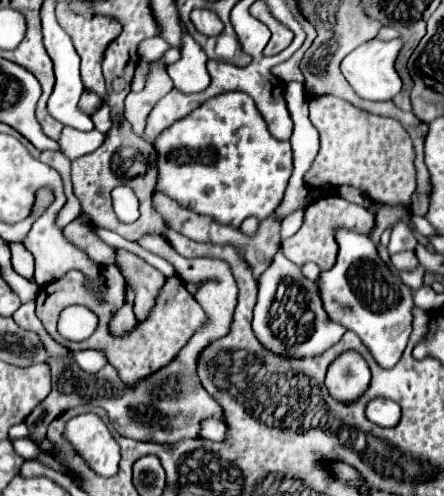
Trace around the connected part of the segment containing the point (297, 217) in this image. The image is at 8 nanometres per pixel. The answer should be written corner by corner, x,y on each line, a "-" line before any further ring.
309,198
305,200
305,204
299,208
299,210
295,210
295,212
291,212
289,216
285,216
283,218
283,224
281,224
281,238
285,240
285,238
289,238
289,236
293,236
299,228
301,228
301,224
303,224
303,214
305,214
305,208
309,206

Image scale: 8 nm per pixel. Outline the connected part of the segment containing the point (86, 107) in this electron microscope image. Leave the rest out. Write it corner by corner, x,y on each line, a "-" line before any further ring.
83,92
83,96
81,96
81,102
79,102
79,106
81,106
81,110
83,112
87,112
87,114
93,114
99,106
101,106
101,98
99,96
95,96
93,92

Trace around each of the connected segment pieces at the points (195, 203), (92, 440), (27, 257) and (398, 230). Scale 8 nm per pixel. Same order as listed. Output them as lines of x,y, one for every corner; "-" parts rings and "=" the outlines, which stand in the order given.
227,92
175,122
157,140
159,190
199,214
229,226
241,226
247,216
267,218
283,200
293,170
291,144
273,138
253,98
=
89,412
71,418
65,436
95,472
117,472
119,444
97,414
=
15,244
15,270
25,276
25,278
31,278
33,274
33,258
31,258
31,252
25,250
23,244
=
399,220
393,224
391,228
391,242
389,242
389,254
395,254
395,252
403,252
403,250
413,250
415,248
415,242
417,238
413,236
413,228

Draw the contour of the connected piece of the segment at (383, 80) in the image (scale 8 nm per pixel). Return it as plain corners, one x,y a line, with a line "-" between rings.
401,38
383,42
383,40
369,40
365,44
361,44
359,48
355,48
353,52
349,52
343,62
341,62
341,72
343,76
347,76
347,82
353,86
353,90
367,100
391,100
395,94
399,94
401,90
401,78
395,72
395,58
401,50
403,42

